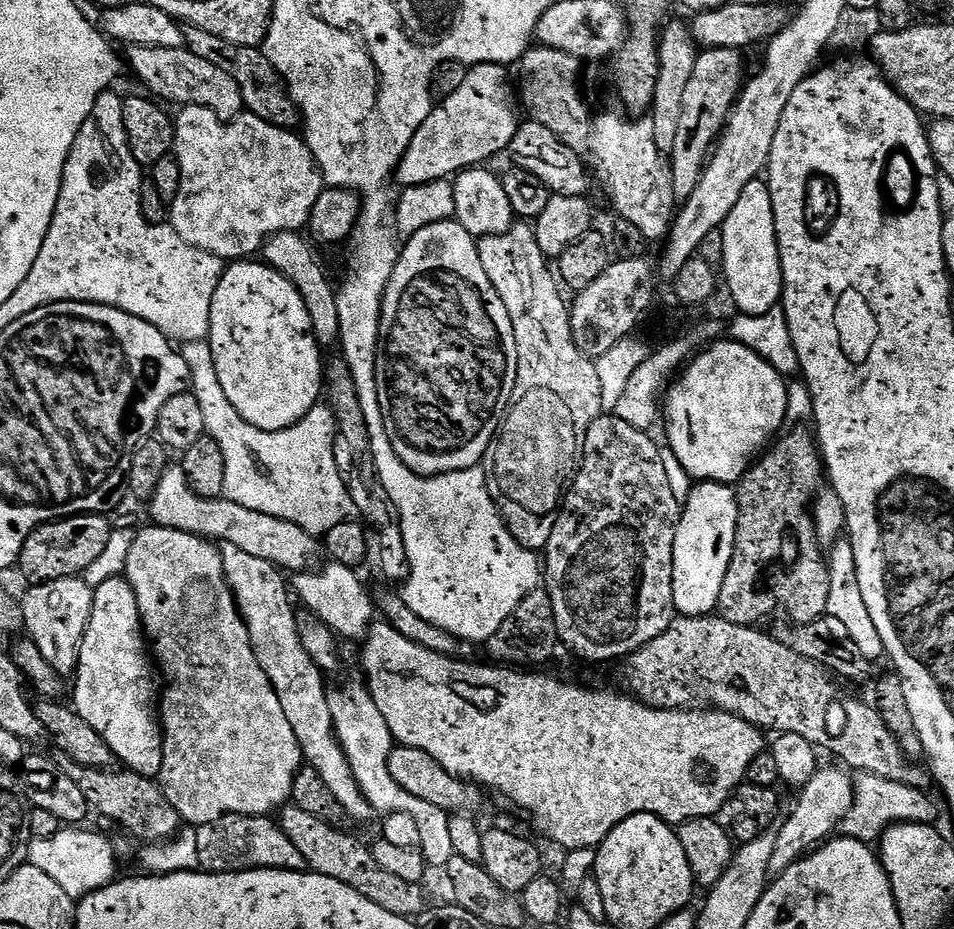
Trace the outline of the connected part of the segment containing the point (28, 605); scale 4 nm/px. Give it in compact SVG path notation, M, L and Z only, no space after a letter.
M71 576L45 584L32 584L29 589L29 592L22 596L23 631L27 639L32 640L38 650L42 650L42 658L50 662L50 666L60 677L71 677L75 673L76 663L80 661L82 638L90 622L93 585L88 585L84 578Z

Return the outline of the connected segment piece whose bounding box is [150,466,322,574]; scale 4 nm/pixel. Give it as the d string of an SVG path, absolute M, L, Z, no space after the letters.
M180 466L166 468L152 495L150 507L153 525L203 536L205 540L219 542L221 545L238 546L238 550L251 554L253 558L262 558L288 574L315 569L316 559L322 556L321 541L302 530L302 526L294 526L294 522L246 510L244 506L238 506L227 498L207 500L194 494L194 490L186 482L184 469Z

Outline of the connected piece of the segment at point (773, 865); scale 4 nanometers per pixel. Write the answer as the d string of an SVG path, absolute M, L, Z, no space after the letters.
M824 766L817 770L799 791L797 796L800 797L797 798L792 813L783 817L784 825L782 820L776 832L774 854L770 858L770 873L773 877L782 876L794 861L800 860L809 850L825 843L837 831L840 821L848 813L848 808L852 805L854 780L851 775L847 776L849 773L843 767L835 767Z

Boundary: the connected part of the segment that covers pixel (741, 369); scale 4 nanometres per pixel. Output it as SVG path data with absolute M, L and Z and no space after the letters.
M723 338L716 343L711 343L703 350L696 352L687 361L686 367L671 381L666 395L662 401L662 427L668 435L667 451L674 454L674 458L679 462L689 477L696 482L711 482L713 484L726 484L735 486L739 484L741 478L745 476L748 469L756 463L758 457L773 443L774 437L788 420L788 386L789 381L770 362L763 360L754 350L748 349L746 345L740 344L731 338Z

